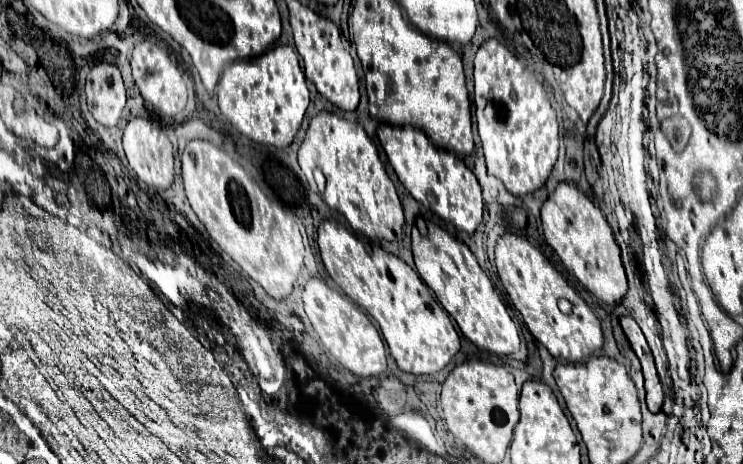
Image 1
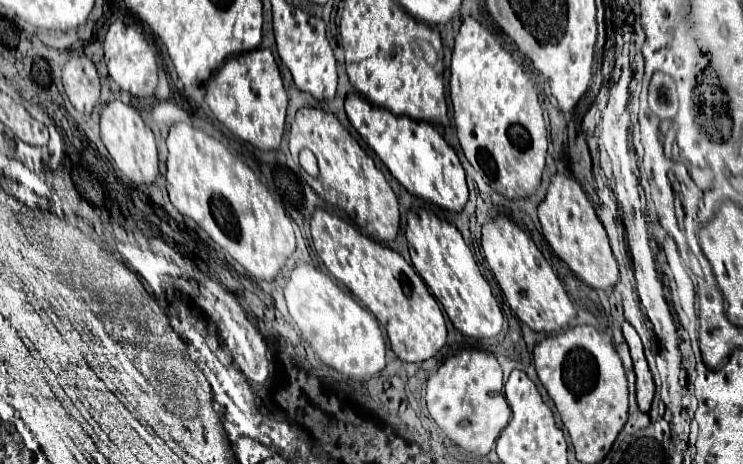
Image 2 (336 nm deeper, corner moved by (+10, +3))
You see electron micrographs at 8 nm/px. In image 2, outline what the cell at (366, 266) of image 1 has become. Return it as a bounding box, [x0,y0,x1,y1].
[310,210,446,362]

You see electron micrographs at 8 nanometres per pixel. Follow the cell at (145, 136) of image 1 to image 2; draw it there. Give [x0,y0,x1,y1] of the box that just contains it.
[100,100,158,184]

